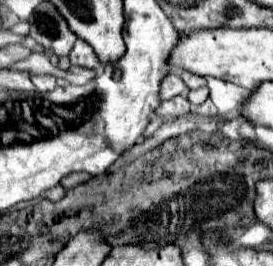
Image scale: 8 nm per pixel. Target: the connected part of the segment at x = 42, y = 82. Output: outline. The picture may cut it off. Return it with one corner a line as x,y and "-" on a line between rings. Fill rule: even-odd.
32,76
34,86
38,88
38,92
50,92
56,88
56,78
54,76

